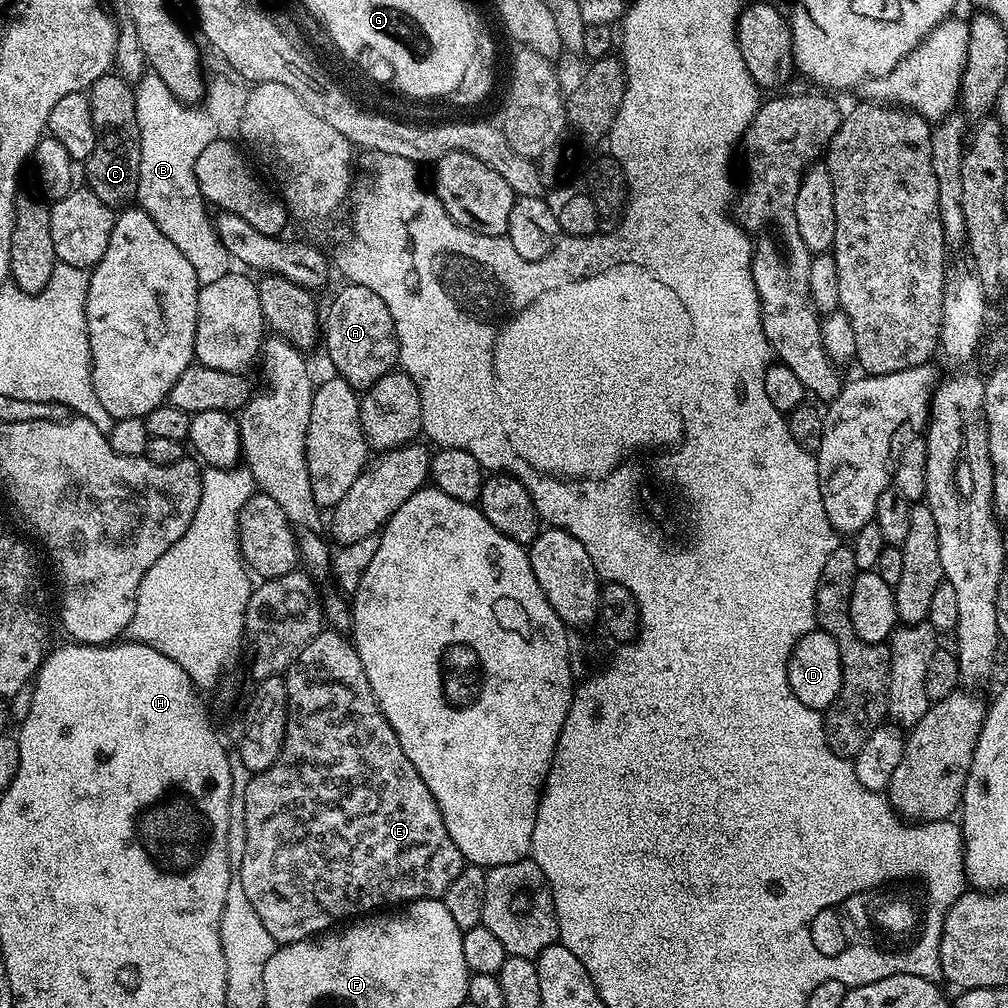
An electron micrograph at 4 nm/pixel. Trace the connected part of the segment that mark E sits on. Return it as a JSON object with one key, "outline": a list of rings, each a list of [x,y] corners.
{"outline":[[[321,630],[289,665],[284,681],[288,695],[286,734],[274,766],[270,766],[270,770],[255,773],[246,786],[246,850],[242,854],[242,890],[246,890],[246,898],[250,898],[250,906],[254,906],[258,918],[262,918],[262,926],[266,926],[270,938],[274,938],[277,945],[293,944],[319,936],[341,922],[348,922],[389,906],[403,906],[413,900],[443,897],[450,882],[454,882],[454,878],[458,878],[458,874],[466,866],[464,855],[460,853],[458,846],[454,846],[454,838],[450,838],[450,830],[446,830],[446,822],[442,822],[434,794],[430,794],[426,782],[422,782],[418,770],[414,770],[414,762],[406,758],[406,750],[402,750],[390,722],[380,713],[374,690],[370,690],[370,678],[366,678],[366,670],[362,666],[362,658],[358,658],[355,644],[341,631]]]}

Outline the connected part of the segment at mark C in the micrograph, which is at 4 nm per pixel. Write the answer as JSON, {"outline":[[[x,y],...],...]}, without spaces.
{"outline":[[[105,74],[99,76],[92,83],[91,88],[87,89],[86,95],[90,102],[90,114],[94,118],[94,150],[82,164],[84,176],[88,179],[85,180],[86,187],[94,194],[98,194],[98,198],[102,198],[106,207],[123,210],[136,200],[136,191],[138,190],[139,132],[138,117],[135,113],[134,88],[119,74]]]}

